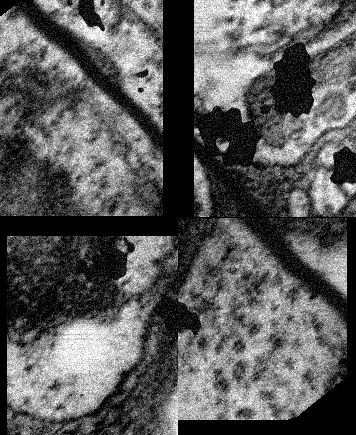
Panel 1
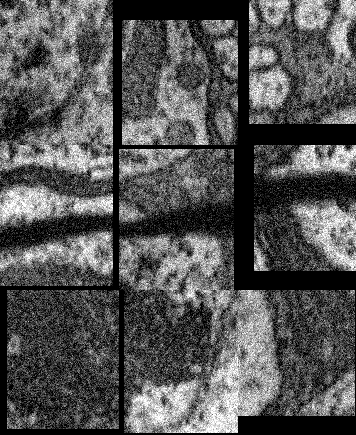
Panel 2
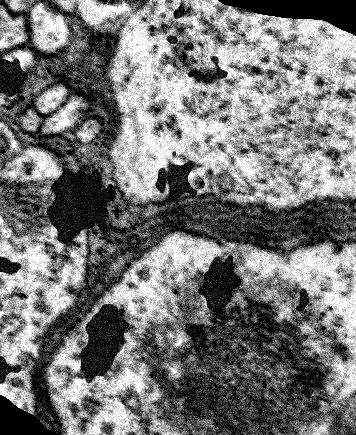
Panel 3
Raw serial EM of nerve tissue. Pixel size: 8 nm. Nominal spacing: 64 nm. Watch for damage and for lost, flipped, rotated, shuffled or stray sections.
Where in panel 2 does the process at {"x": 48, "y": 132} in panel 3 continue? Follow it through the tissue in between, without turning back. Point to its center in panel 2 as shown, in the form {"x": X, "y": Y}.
{"x": 274, "y": 88}

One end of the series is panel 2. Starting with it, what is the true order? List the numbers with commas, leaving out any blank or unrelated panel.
2, 1, 3

